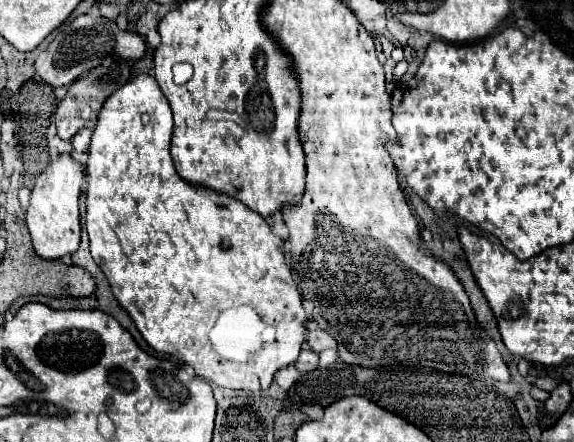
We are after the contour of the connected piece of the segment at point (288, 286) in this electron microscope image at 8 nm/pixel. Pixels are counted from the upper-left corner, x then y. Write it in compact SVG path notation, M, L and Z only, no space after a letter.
M148 74L136 76L134 80L124 84L104 102L100 116L98 116L98 124L92 134L90 158L86 164L88 166L86 172L90 174L88 194L86 194L86 230L90 238L92 258L106 274L116 300L128 310L136 328L156 352L182 360L184 364L192 366L200 378L216 386L234 388L234 390L250 390L250 392L266 390L272 384L272 378L278 370L298 360L302 352L302 344L306 342L306 332L308 332L306 322L310 320L310 316L306 314L298 284L292 276L292 268L284 260L284 250L282 250L284 240L278 238L270 230L268 222L260 214L248 210L242 202L236 202L234 198L224 198L222 194L212 194L212 190L188 186L188 182L184 182L174 168L174 160L170 154L170 136L172 136L172 112L170 112L168 100L164 98L160 86L154 82L152 76Z

